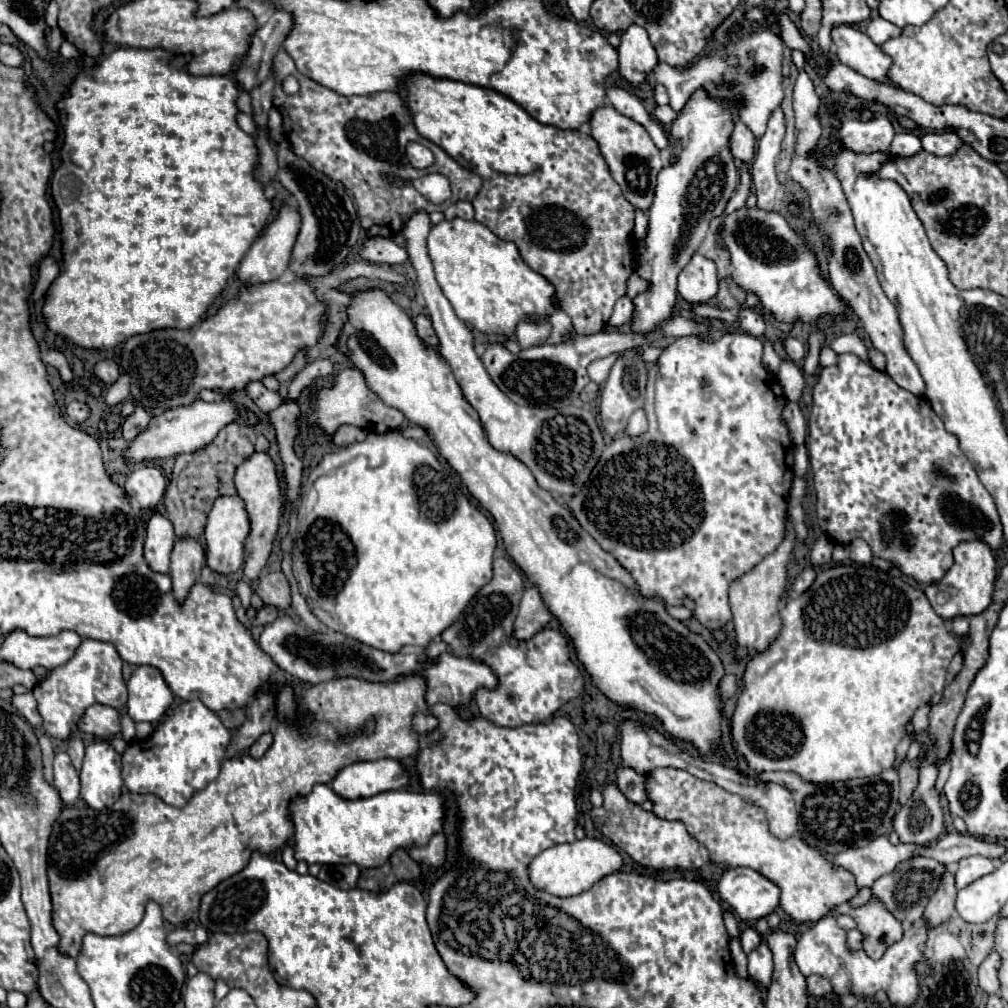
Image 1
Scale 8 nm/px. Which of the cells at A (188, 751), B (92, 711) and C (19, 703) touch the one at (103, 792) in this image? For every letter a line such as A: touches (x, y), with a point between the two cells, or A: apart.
A: touches (121, 774)
B: touches (100, 738)
C: apart

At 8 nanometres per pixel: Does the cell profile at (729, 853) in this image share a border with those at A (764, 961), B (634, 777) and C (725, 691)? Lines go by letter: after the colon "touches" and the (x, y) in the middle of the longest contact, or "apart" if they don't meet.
A: apart
B: touches (646, 785)
C: apart

